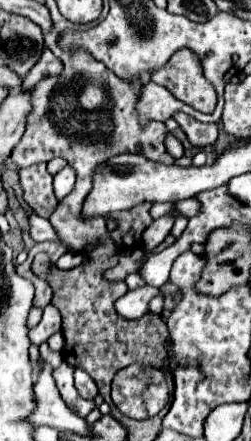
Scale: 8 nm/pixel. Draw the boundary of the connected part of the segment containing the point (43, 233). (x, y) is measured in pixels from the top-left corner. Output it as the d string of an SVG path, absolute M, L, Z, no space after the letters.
M35 212L29 214L29 234L35 242L57 240L57 234L53 232L53 226L49 224L49 220L41 218L41 216L35 216Z

